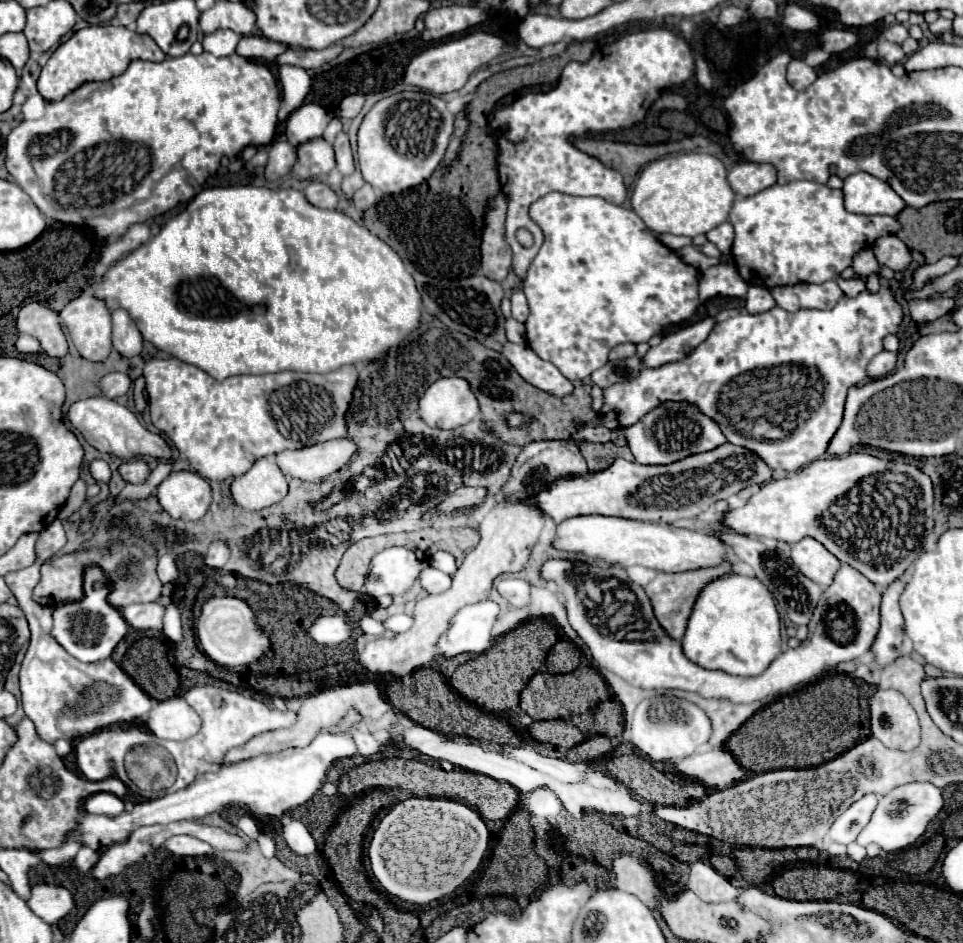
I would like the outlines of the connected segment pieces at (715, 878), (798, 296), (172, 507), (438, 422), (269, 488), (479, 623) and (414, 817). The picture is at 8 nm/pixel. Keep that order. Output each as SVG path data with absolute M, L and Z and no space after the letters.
M696 861L690 865L690 879L686 885L704 903L724 903L738 895L738 889L720 873L716 873L708 863Z
M824 281L820 285L814 283L782 285L771 288L770 292L776 304L786 311L832 309L844 295L836 281Z
M172 471L158 485L156 497L172 519L198 521L208 511L212 489L208 481L194 471Z
M452 377L438 379L426 389L418 413L430 427L454 429L472 421L480 407L470 383L462 377Z
M262 457L248 473L230 483L230 493L234 503L244 509L264 509L278 503L288 493L288 483L274 461Z
M484 599L480 603L472 603L462 607L450 621L448 631L440 637L438 649L444 659L456 657L460 653L484 653L492 647L492 627L496 623L496 617L500 615L500 605L492 599Z
M412 797L380 821L367 854L372 873L386 893L408 905L428 905L454 893L476 873L488 841L486 823L472 807L452 799Z

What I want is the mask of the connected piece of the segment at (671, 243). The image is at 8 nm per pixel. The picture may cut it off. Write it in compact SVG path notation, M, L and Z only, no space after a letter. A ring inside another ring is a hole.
M662 235L662 243L670 249L680 249L684 245L692 245L692 239L690 237L674 237L674 235Z

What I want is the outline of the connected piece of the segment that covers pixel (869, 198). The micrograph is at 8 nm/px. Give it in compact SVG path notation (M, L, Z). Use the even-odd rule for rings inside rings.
M854 173L846 177L842 191L844 207L850 213L896 217L906 207L886 181L880 181L870 173Z

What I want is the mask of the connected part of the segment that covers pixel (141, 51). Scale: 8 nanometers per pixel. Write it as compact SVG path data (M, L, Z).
M114 25L86 27L76 31L68 41L64 41L52 53L52 57L48 59L48 63L40 73L38 91L46 101L58 101L86 81L106 81L124 73L130 61L134 59L160 63L164 57L166 55L162 53L162 49L148 35L138 35L126 27L114 27Z

